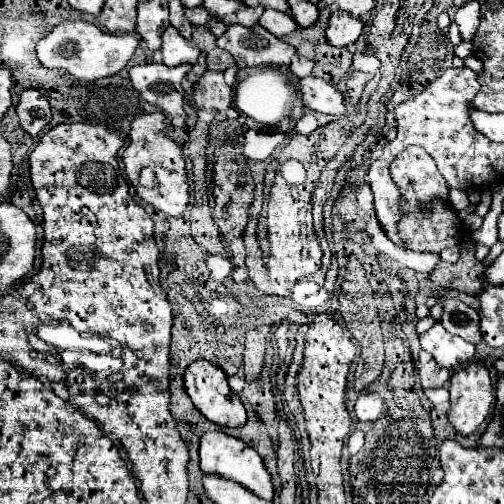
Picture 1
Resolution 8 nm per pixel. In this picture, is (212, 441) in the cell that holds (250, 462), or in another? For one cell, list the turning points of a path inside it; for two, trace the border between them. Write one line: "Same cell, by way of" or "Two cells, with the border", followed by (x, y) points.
Same cell, by way of (230, 459)

